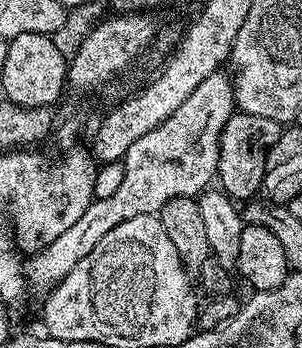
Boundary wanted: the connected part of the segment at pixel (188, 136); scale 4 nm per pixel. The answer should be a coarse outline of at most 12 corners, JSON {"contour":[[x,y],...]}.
{"contour":[[214,71],[124,158],[124,181],[25,260],[49,292],[116,225],[201,196],[234,85]]}

